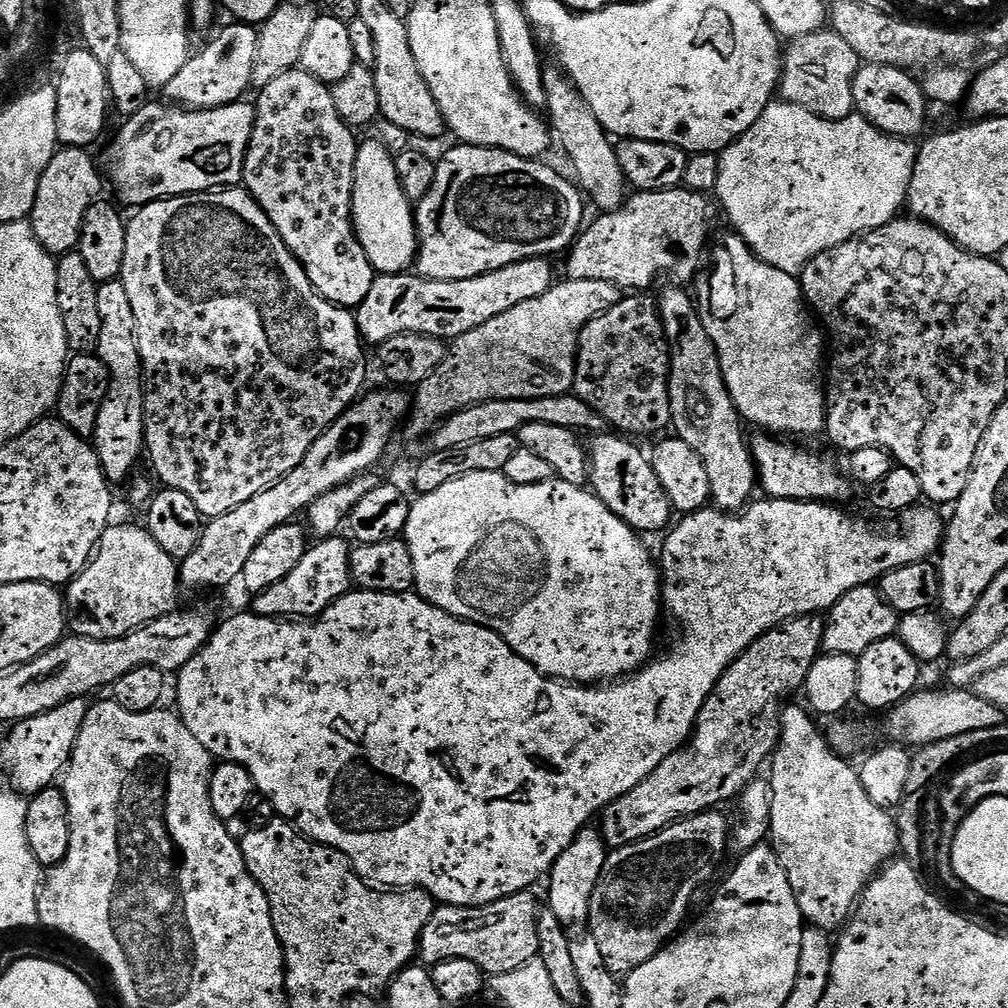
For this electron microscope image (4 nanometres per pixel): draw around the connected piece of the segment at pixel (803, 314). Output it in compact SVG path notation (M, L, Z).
M729 234L715 244L716 241L710 248L712 277L708 280L708 288L712 293L708 296L709 308L703 309L702 319L706 334L710 334L714 346L718 350L722 374L726 386L730 390L730 398L734 402L734 406L749 425L751 425L750 423L757 424L760 430L767 430L780 438L800 438L796 436L812 436L815 432L823 433L826 428L826 340L805 301L803 292L800 291L799 279L759 260L752 252L752 247L740 236Z

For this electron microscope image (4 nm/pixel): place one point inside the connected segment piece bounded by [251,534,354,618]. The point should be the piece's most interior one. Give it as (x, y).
(325, 574)

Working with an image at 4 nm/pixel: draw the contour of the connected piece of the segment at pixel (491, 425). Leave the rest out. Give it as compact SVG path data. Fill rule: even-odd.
M574 394L550 398L502 398L475 404L449 416L435 432L431 433L431 447L441 452L454 446L466 446L470 442L482 442L482 438L498 438L498 434L519 434L522 426L530 422L547 422L550 426L562 426L577 434L604 434L609 431L606 418L590 406L586 406L586 402L582 402L582 398Z

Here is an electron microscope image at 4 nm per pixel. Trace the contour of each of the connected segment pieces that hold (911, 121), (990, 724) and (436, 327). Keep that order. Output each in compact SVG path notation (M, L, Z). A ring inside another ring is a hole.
M864 64L854 78L855 111L888 136L916 138L928 120L930 101L911 71L881 64Z
M949 687L948 692L917 690L887 713L888 732L893 741L904 746L933 744L942 738L954 738L974 730L994 728L1001 723L999 708L977 696L975 691Z
M548 258L523 260L502 270L494 270L478 278L465 280L430 280L419 274L380 274L370 286L370 294L366 294L360 307L355 309L356 325L361 337L373 346L382 345L395 336L436 336L439 340L451 342L462 334L482 326L482 322L490 322L490 318L498 318L498 314L514 310L518 302L530 302L530 298L546 294L546 290L550 290L554 283L552 263Z

